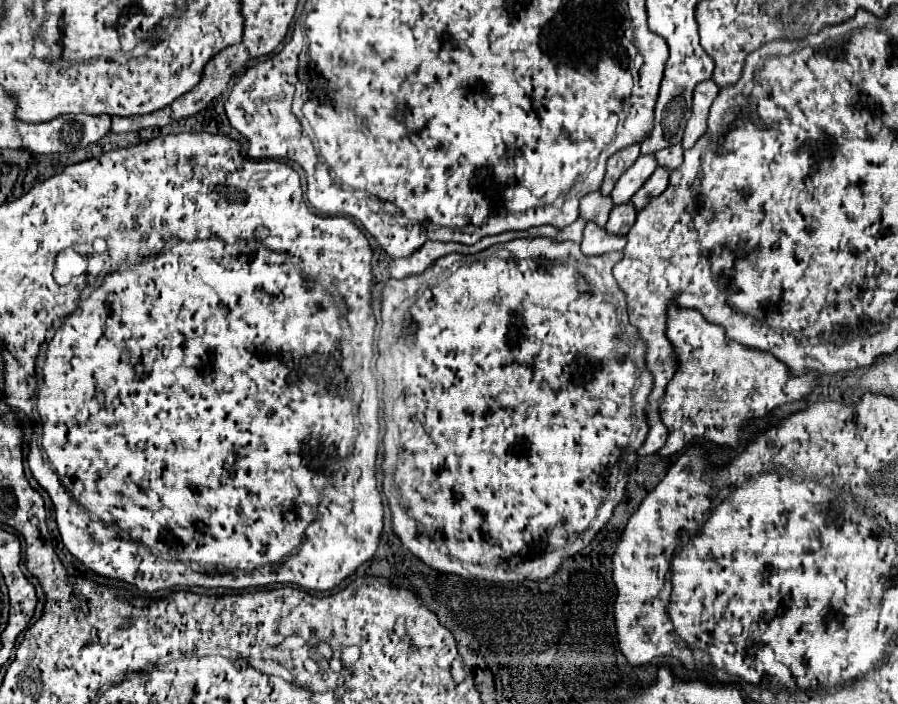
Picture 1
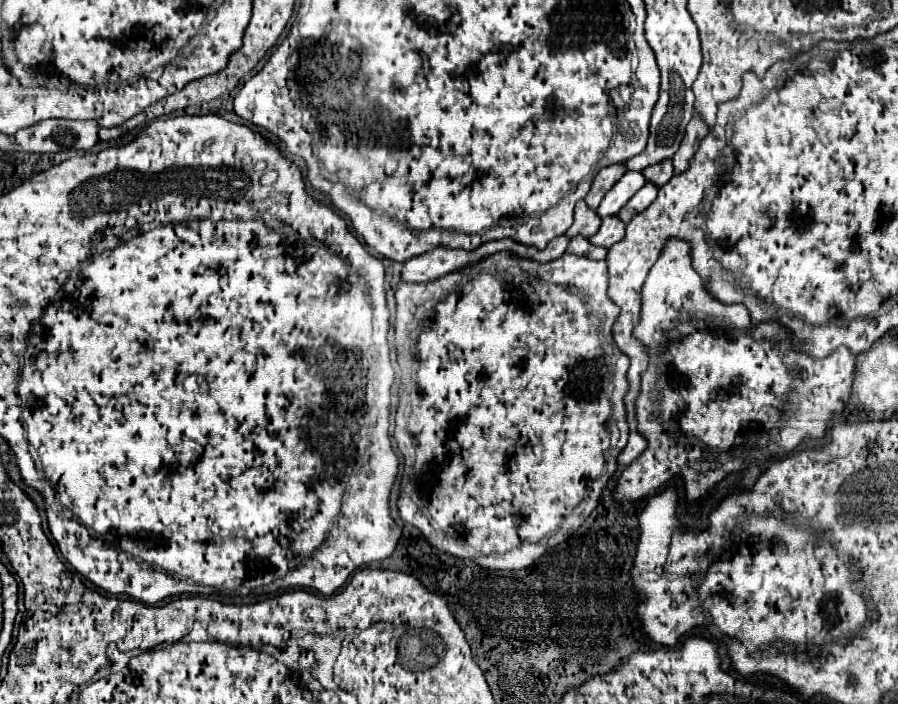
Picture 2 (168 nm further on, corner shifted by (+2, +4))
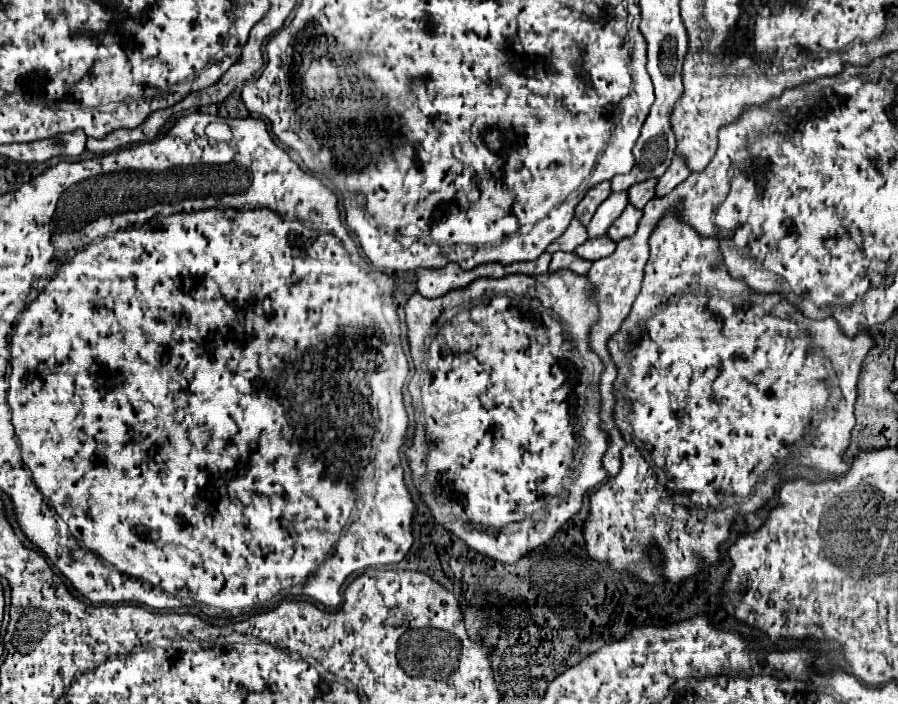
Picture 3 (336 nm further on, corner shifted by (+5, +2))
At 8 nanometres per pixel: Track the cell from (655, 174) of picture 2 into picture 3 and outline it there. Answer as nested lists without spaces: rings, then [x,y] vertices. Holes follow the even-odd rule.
[[[646,179],[642,183],[636,183],[628,189],[628,199],[632,205],[636,205],[638,209],[642,209],[656,193],[656,185],[658,185],[658,179]]]

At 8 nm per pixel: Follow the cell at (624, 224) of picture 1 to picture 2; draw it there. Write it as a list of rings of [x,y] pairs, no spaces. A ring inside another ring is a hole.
[[[605,217],[599,231],[593,237],[589,237],[589,241],[597,247],[609,249],[617,241],[621,241],[623,235],[625,235],[625,223],[619,217]]]

